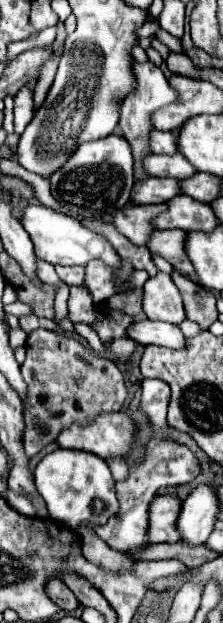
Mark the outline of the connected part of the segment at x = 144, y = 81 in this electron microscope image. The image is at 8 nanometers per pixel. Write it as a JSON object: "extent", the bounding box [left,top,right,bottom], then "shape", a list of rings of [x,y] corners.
{"extent":[118,60,178,180],"shape":[[[132,60],[132,74],[134,74],[134,78],[136,78],[136,88],[134,88],[134,90],[124,98],[124,102],[122,102],[120,124],[118,124],[118,126],[120,126],[120,130],[122,130],[122,136],[124,136],[124,138],[130,142],[130,146],[132,146],[134,172],[136,172],[134,178],[140,180],[140,178],[146,178],[146,176],[148,176],[148,174],[142,170],[140,162],[142,162],[142,158],[144,158],[146,154],[150,154],[150,152],[148,152],[148,132],[152,130],[150,114],[152,114],[154,110],[166,106],[166,104],[176,102],[178,94],[176,94],[176,90],[172,90],[172,86],[168,84],[164,72],[162,72],[160,68],[156,68],[150,60],[146,60],[146,62],[136,62],[136,60]]]}

